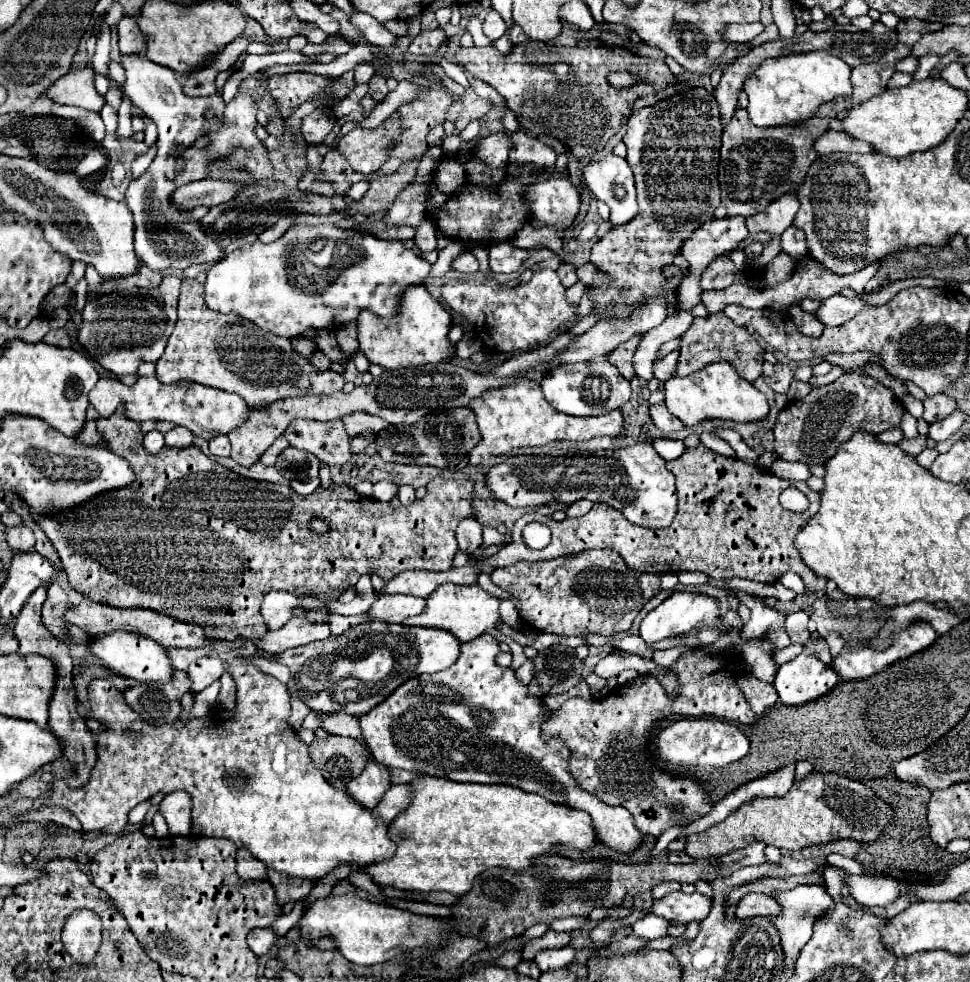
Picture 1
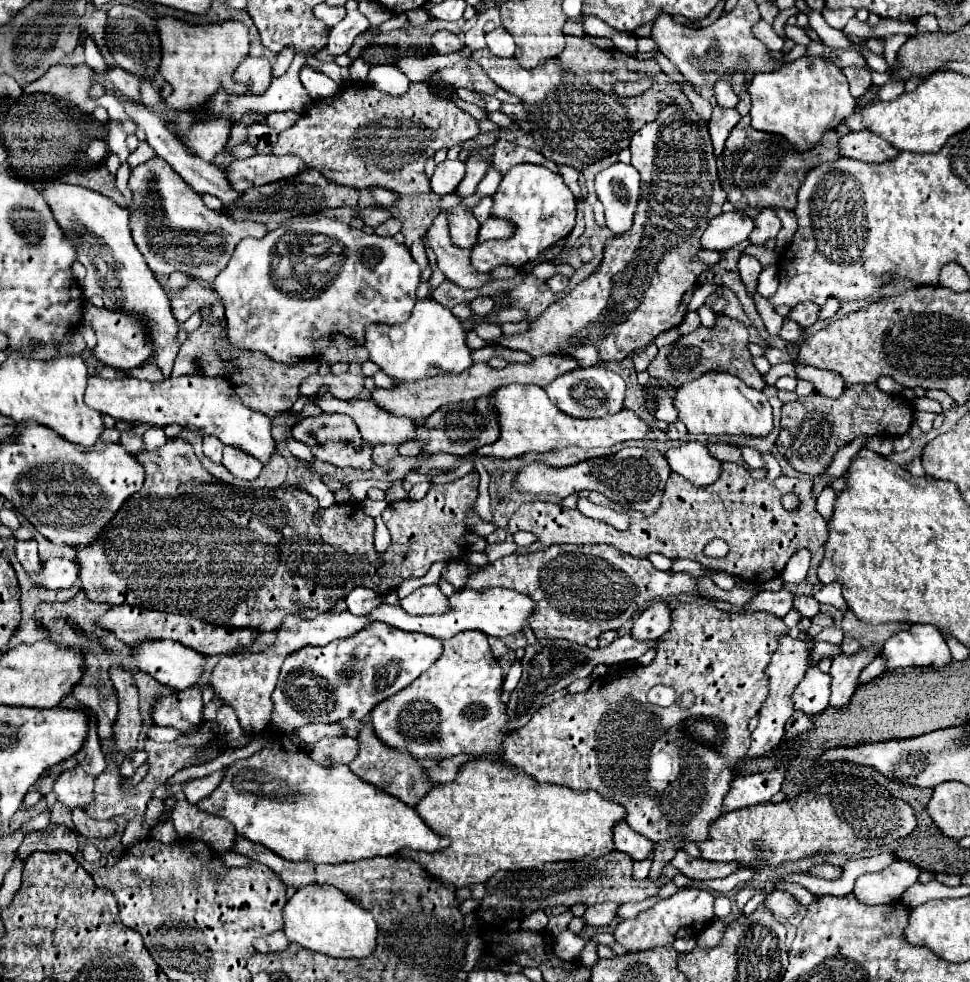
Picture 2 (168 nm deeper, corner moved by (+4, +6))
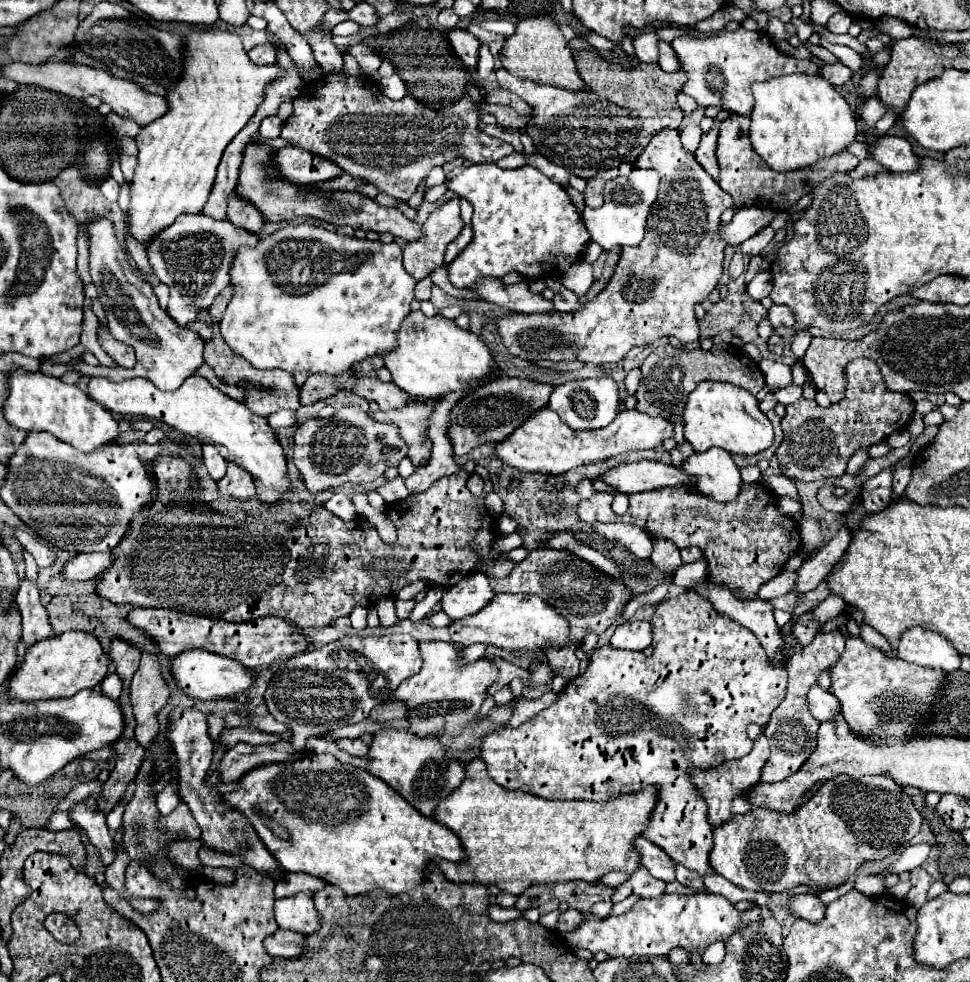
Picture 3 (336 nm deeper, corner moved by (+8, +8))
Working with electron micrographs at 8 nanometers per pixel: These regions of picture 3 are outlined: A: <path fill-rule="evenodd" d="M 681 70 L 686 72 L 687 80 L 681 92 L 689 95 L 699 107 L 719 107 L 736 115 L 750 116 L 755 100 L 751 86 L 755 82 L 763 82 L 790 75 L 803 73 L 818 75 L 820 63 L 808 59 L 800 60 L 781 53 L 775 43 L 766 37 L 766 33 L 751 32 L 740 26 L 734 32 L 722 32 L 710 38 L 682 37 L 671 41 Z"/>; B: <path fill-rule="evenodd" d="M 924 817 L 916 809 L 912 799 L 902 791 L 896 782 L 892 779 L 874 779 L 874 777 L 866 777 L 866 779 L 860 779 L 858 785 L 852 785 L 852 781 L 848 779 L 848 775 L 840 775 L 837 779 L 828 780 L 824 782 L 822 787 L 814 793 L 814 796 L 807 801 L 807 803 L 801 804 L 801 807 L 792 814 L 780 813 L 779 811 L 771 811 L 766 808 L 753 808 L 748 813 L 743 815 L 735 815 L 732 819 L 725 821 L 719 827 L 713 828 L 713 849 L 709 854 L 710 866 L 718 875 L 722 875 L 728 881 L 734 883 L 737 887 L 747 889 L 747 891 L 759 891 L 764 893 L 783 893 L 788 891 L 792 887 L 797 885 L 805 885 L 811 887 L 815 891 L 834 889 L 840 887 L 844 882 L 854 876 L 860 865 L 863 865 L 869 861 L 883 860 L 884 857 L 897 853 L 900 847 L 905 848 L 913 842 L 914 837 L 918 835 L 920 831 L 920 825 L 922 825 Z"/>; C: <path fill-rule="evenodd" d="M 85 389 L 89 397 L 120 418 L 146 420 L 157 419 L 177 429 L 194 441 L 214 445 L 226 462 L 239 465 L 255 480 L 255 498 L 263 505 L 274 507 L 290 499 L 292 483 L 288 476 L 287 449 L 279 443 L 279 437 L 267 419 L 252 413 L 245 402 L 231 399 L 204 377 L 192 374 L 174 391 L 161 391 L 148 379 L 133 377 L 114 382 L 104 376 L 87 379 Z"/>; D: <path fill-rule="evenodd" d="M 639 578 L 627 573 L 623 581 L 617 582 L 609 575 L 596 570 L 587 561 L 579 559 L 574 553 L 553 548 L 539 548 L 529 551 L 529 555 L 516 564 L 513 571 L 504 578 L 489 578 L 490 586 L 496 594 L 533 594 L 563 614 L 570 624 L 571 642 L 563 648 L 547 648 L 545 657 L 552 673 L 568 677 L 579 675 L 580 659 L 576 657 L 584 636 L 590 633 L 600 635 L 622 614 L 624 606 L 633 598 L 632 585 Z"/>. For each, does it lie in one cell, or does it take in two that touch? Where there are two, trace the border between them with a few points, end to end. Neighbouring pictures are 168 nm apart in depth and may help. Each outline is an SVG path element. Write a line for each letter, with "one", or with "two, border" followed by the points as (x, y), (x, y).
A: one
B: one
C: one
D: one

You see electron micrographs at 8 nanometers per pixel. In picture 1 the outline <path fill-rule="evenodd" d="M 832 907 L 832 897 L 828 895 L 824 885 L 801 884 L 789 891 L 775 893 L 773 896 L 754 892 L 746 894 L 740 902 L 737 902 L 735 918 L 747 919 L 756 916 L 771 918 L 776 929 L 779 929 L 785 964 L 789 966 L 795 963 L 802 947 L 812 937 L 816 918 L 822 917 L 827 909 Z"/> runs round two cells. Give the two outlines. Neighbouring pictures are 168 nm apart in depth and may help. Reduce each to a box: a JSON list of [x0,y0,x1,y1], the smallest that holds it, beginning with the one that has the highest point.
[[771,884,833,966],[735,893,782,919]]

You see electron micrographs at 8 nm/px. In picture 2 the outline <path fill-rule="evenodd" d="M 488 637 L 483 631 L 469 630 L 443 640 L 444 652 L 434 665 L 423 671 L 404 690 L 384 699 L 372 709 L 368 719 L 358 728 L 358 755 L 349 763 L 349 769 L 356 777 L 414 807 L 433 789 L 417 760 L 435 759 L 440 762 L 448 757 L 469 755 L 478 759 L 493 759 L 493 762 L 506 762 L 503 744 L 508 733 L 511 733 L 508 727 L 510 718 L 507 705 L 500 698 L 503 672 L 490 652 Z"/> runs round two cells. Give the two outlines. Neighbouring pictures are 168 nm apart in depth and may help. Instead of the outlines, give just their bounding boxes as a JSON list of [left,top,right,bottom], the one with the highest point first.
[[369,630,510,762],[349,719,433,807]]

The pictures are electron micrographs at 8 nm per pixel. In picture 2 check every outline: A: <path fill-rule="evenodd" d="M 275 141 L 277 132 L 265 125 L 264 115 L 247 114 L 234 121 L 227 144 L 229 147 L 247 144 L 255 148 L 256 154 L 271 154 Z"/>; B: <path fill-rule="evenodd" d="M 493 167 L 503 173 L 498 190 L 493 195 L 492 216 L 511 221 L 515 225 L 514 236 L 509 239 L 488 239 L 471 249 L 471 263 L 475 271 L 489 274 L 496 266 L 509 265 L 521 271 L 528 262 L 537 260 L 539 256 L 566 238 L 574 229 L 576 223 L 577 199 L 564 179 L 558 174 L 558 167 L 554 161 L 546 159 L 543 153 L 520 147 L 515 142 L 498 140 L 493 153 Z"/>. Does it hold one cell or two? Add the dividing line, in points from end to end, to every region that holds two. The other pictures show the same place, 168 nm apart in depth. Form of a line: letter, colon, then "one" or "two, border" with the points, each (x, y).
A: two, border (264, 122), (253, 123), (246, 129), (245, 143)
B: two, border (557, 173), (542, 164), (519, 162), (503, 174)

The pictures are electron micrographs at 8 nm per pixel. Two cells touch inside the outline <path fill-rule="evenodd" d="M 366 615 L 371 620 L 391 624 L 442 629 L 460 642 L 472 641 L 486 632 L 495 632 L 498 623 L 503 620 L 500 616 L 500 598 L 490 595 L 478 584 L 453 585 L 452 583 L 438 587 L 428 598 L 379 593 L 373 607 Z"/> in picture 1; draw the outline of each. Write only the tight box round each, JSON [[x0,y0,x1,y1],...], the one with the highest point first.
[[401,585,500,641],[366,593,427,624]]

